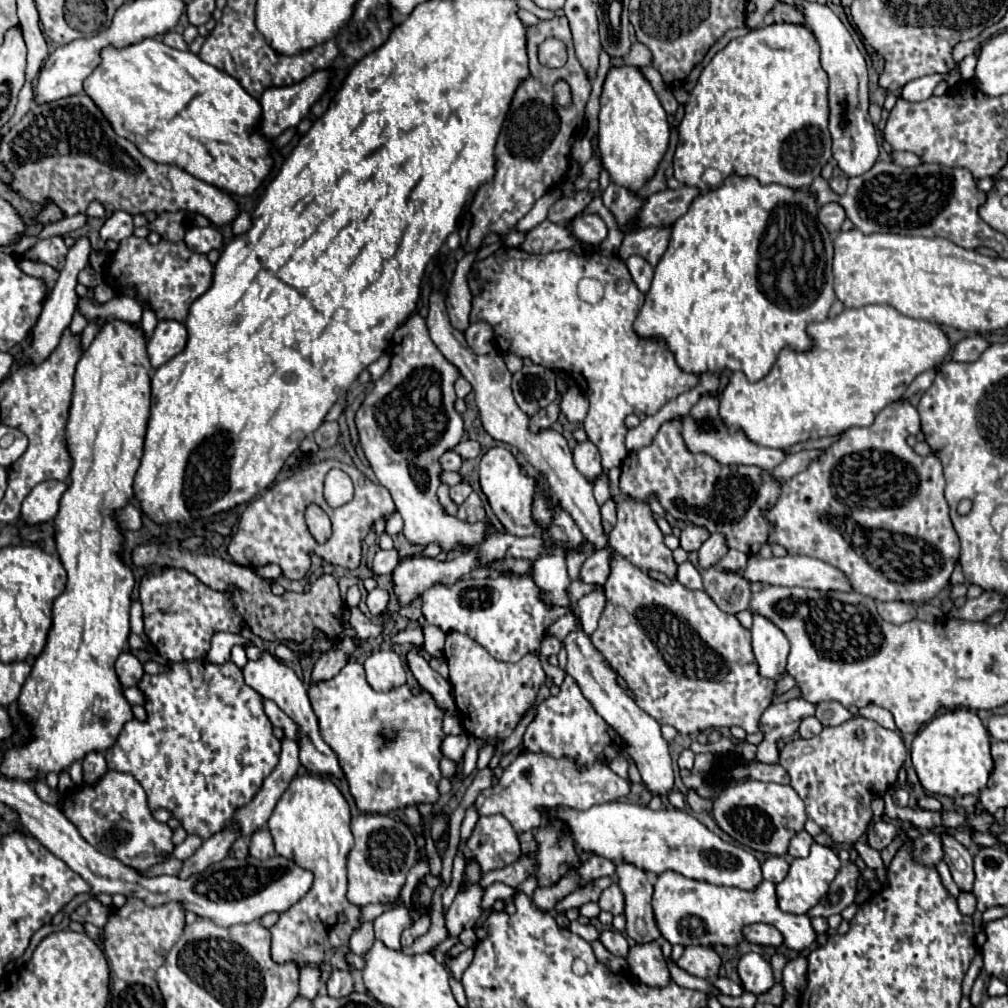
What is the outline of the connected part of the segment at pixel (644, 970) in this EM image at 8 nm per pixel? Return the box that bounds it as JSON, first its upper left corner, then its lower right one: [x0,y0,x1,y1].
[627,942,671,986]

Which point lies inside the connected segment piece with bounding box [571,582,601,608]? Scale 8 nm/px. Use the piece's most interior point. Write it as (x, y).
(578, 589)

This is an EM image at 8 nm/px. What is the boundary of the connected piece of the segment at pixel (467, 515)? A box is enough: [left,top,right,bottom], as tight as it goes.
[457,492,485,524]

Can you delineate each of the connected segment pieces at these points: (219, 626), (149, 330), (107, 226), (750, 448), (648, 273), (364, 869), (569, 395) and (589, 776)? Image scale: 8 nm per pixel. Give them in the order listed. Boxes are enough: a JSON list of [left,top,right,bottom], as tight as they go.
[[139,568,241,662],[141,308,157,340],[101,212,133,242],[679,396,785,470],[625,256,653,294],[347,814,417,908],[561,386,589,424],[475,752,629,854]]

